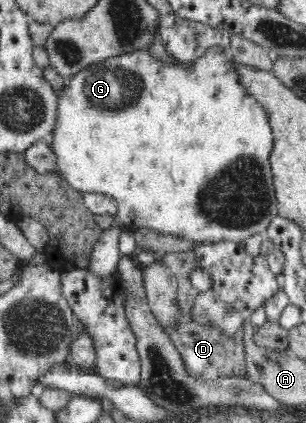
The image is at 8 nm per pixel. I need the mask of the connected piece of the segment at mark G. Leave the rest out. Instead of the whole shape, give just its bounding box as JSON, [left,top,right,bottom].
[50,46,277,276]

